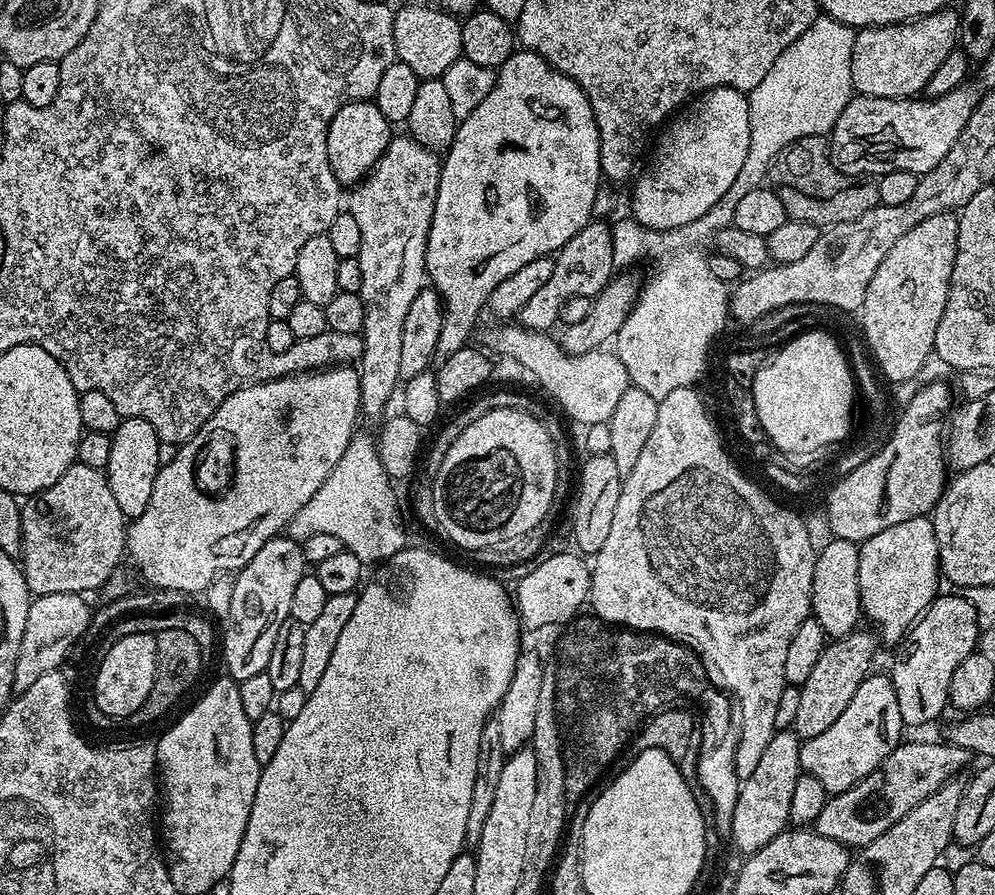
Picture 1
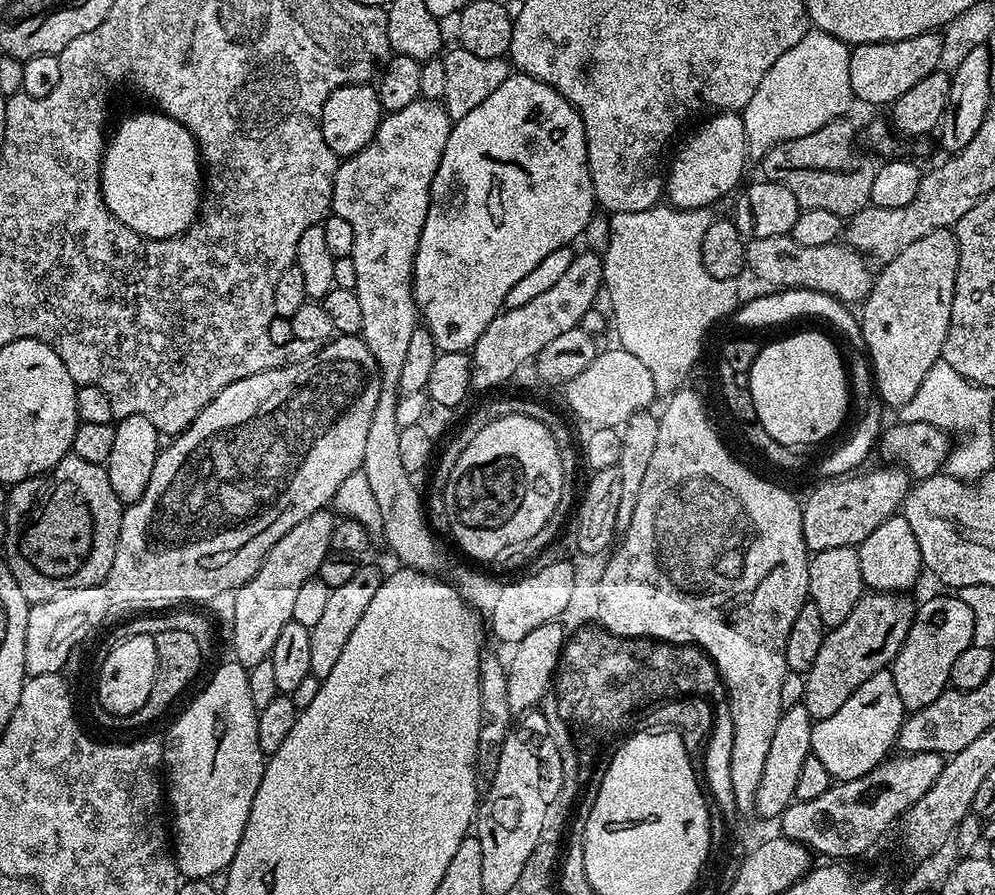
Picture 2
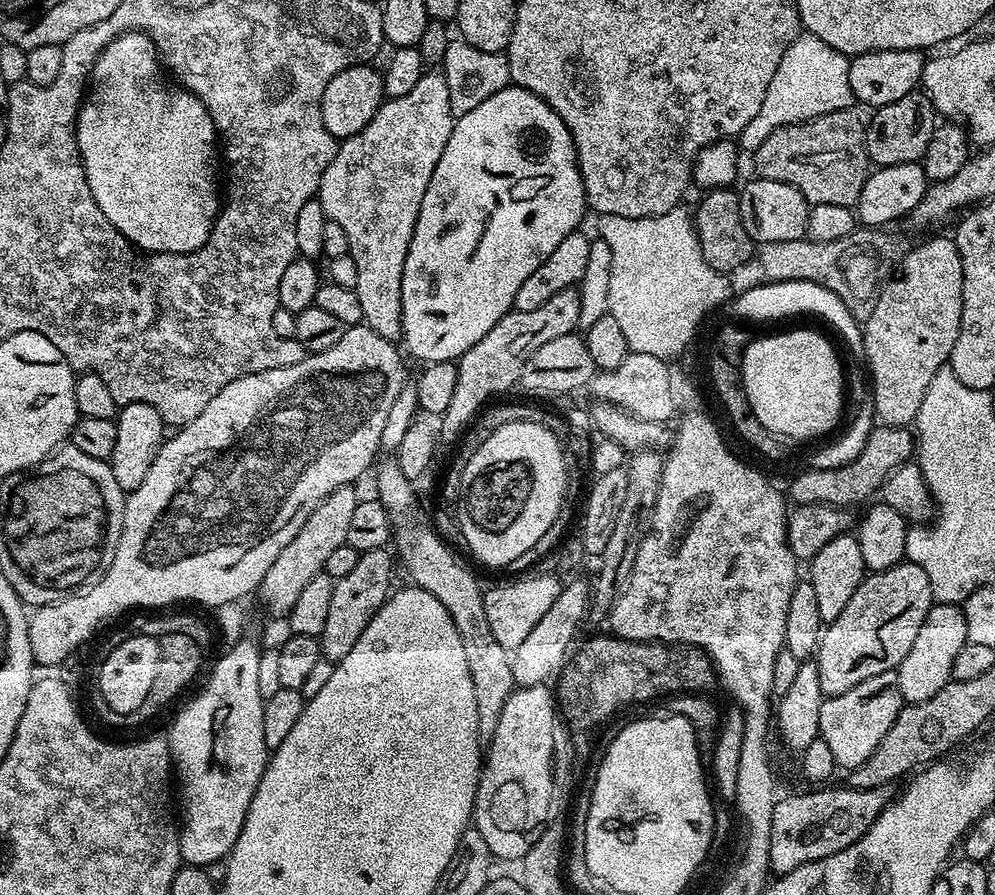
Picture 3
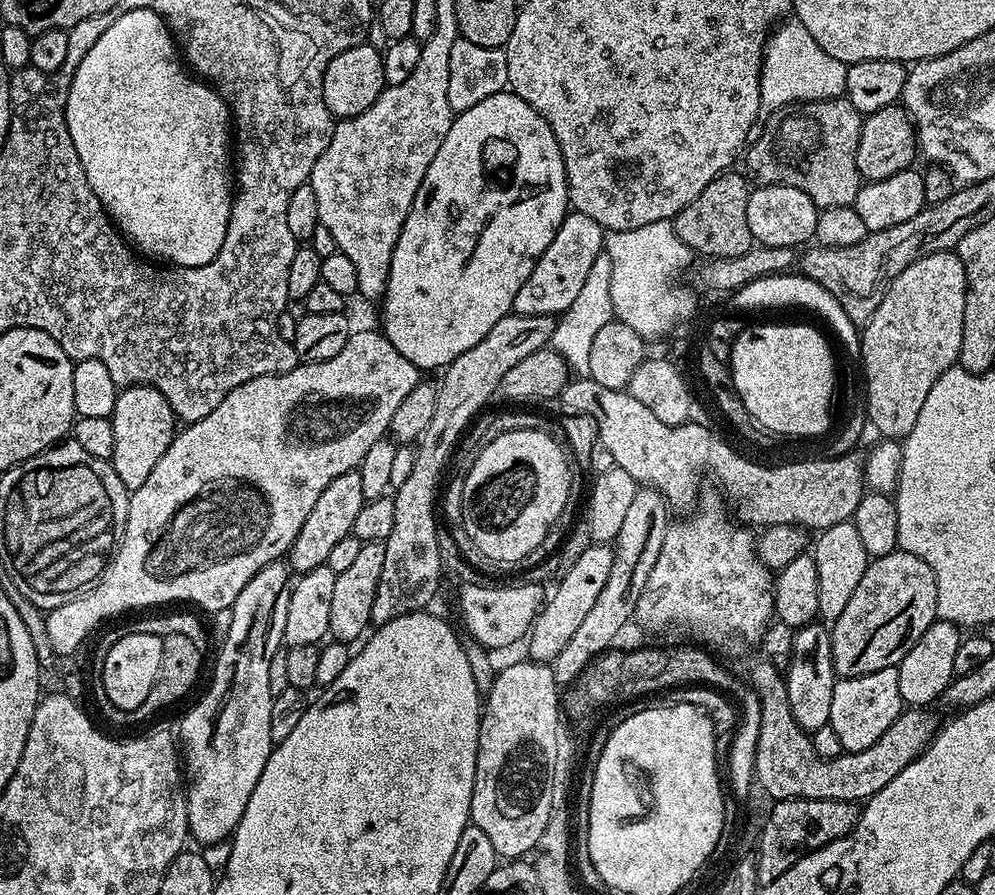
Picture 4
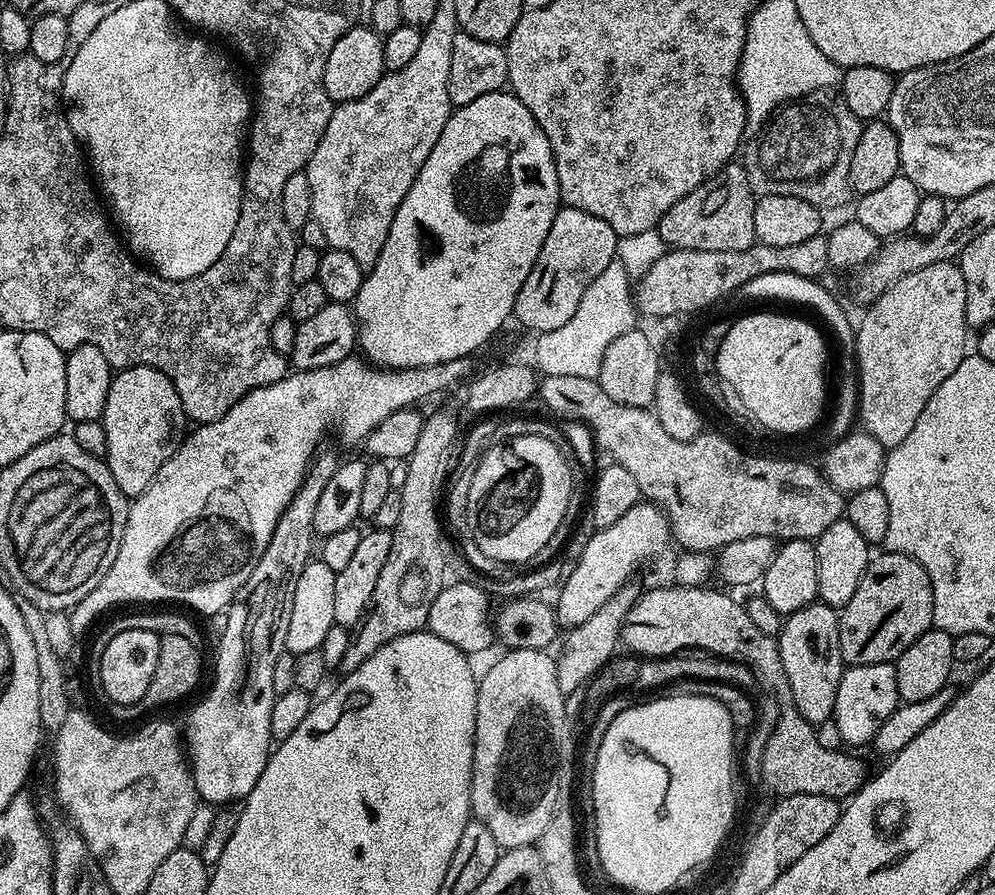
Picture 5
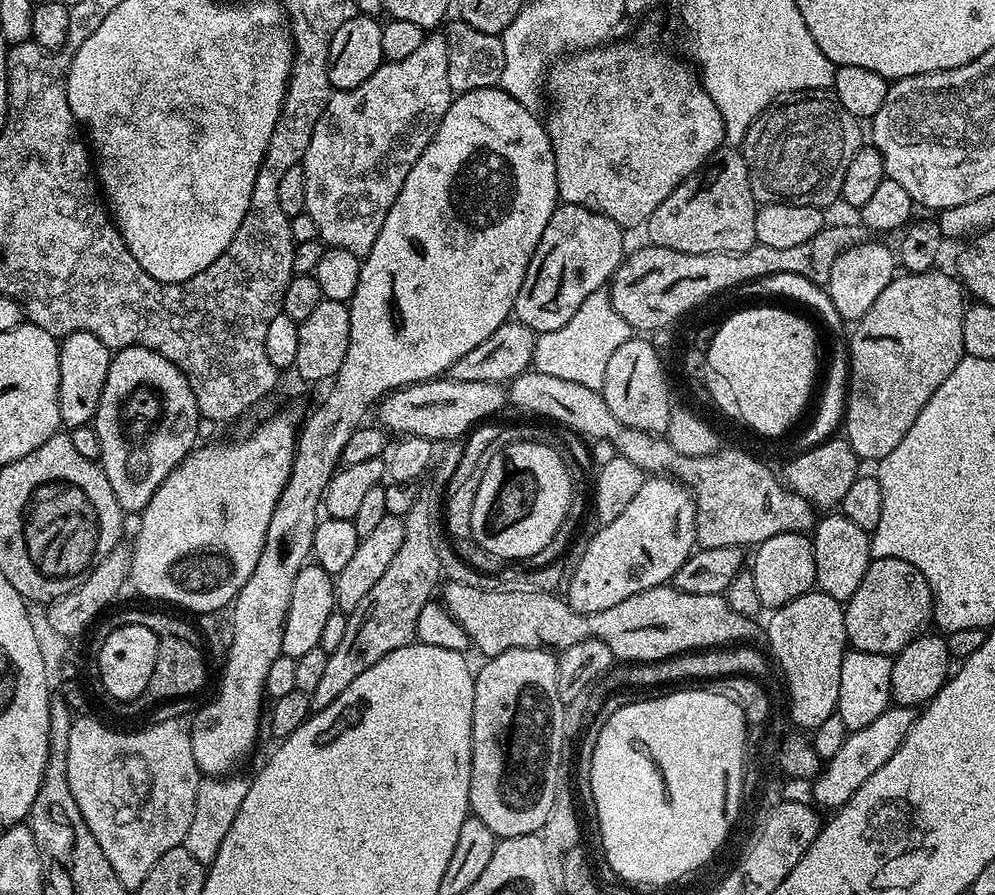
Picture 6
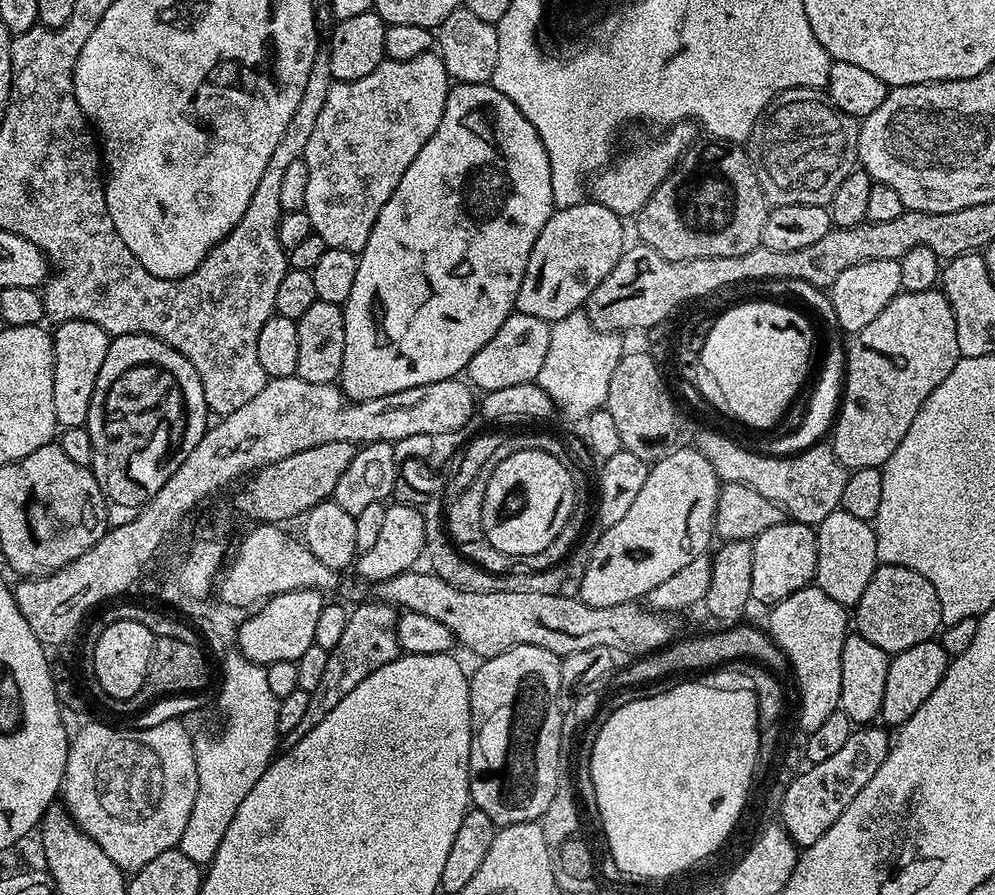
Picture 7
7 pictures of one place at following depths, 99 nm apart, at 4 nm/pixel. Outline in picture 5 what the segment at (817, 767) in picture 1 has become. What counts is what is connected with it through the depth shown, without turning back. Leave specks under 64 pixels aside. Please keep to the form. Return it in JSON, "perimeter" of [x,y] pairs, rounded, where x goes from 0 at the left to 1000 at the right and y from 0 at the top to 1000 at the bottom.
{"perimeter":[[[899,741],[870,744],[857,742],[849,745],[846,758],[842,762],[842,780],[838,780],[835,804],[842,811],[842,820],[846,820],[849,832],[872,834],[882,820],[886,807],[894,802],[894,798],[905,785]]]}

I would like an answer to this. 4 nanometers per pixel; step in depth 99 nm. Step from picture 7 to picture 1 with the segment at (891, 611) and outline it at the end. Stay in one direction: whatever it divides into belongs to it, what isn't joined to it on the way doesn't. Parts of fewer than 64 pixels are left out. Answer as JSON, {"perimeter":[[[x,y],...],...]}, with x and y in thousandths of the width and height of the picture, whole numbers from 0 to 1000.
{"perimeter":[[[861,704],[853,711],[846,711],[829,718],[826,735],[818,744],[814,758],[803,765],[806,780],[802,788],[802,798],[798,801],[795,817],[804,823],[805,828],[822,825],[836,808],[854,789],[854,780],[858,780],[858,771],[866,766],[866,762],[877,750],[876,736],[880,733],[882,715],[875,705]]]}

